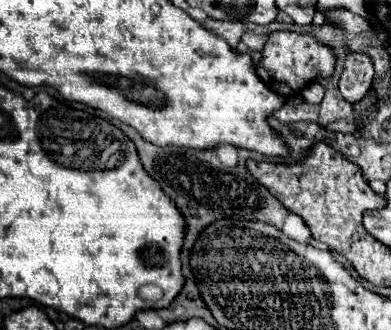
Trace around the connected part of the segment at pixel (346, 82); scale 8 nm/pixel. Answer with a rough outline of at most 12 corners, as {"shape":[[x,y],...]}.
{"shape":[[356,51],[344,63],[340,93],[358,103],[374,79],[374,61]]}

